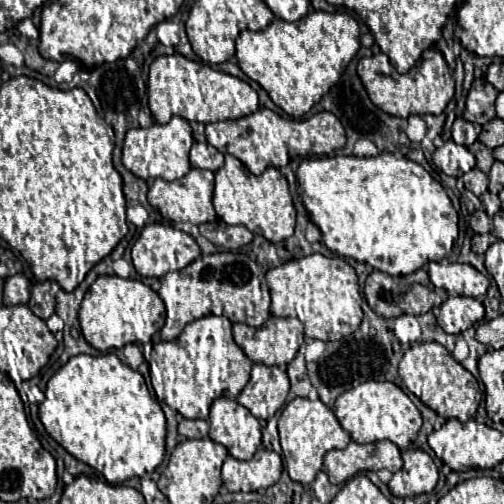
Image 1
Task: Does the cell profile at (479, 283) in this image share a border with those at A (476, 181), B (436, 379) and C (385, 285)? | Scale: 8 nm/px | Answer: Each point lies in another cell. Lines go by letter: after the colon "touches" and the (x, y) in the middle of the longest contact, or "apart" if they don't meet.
A: apart
B: apart
C: touches (433, 283)

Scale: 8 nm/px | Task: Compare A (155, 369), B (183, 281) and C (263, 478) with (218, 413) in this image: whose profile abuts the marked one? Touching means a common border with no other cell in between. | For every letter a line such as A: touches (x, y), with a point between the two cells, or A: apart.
A: touches (215, 399)
B: apart
C: touches (247, 459)

